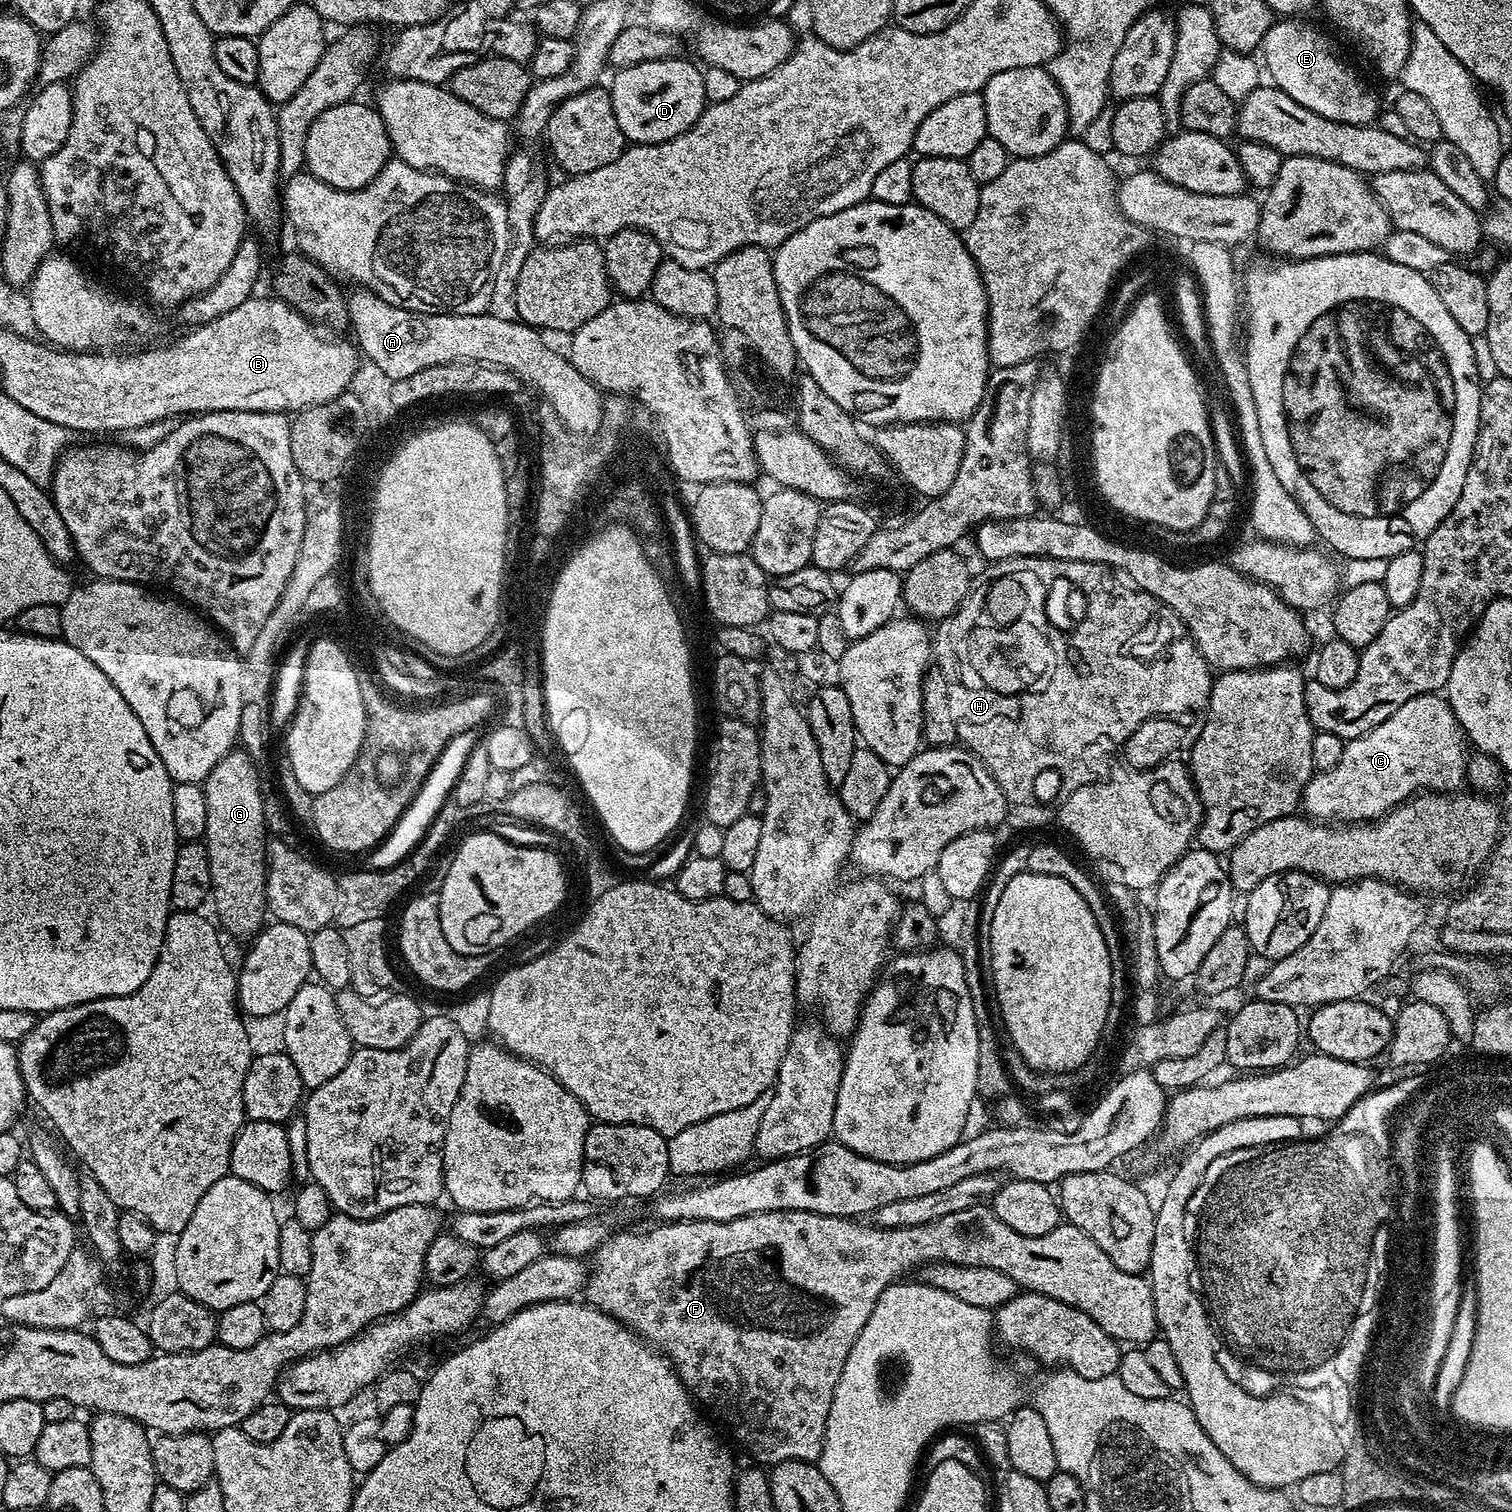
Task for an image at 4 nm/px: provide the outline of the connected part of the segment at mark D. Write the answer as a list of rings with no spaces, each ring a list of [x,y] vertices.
[[[684,59],[642,62],[615,73],[610,83],[612,105],[625,141],[633,145],[661,144],[698,122],[706,107],[704,74]]]

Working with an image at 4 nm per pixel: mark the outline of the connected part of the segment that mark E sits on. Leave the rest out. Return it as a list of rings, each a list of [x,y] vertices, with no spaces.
[[[1284,18],[1266,30],[1266,38],[1259,51],[1264,52],[1262,64],[1267,79],[1269,76],[1275,87],[1290,94],[1290,98],[1306,106],[1306,110],[1322,114],[1322,118],[1347,124],[1372,124],[1382,108],[1375,94],[1332,53],[1331,42],[1318,29],[1296,22],[1295,19]]]

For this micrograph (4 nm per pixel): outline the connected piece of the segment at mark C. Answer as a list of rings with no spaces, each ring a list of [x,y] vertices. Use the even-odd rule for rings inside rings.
[[[1433,694],[1410,698],[1406,706],[1398,706],[1386,722],[1374,726],[1366,734],[1347,741],[1342,750],[1342,762],[1325,772],[1316,772],[1304,787],[1302,812],[1316,822],[1339,822],[1341,825],[1375,822],[1388,815],[1398,804],[1411,800],[1414,794],[1427,790],[1432,794],[1452,794],[1466,780],[1466,737],[1454,710],[1443,695]]]

